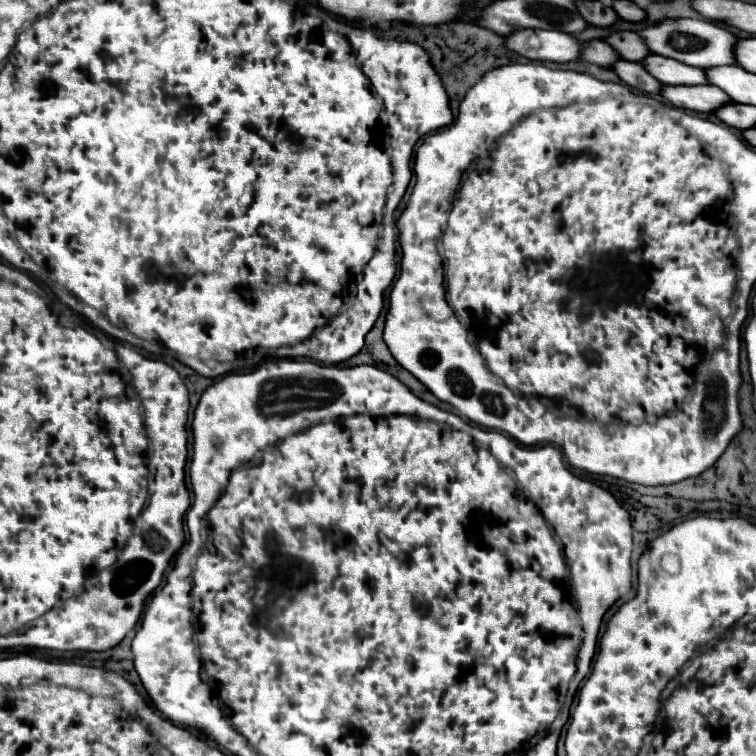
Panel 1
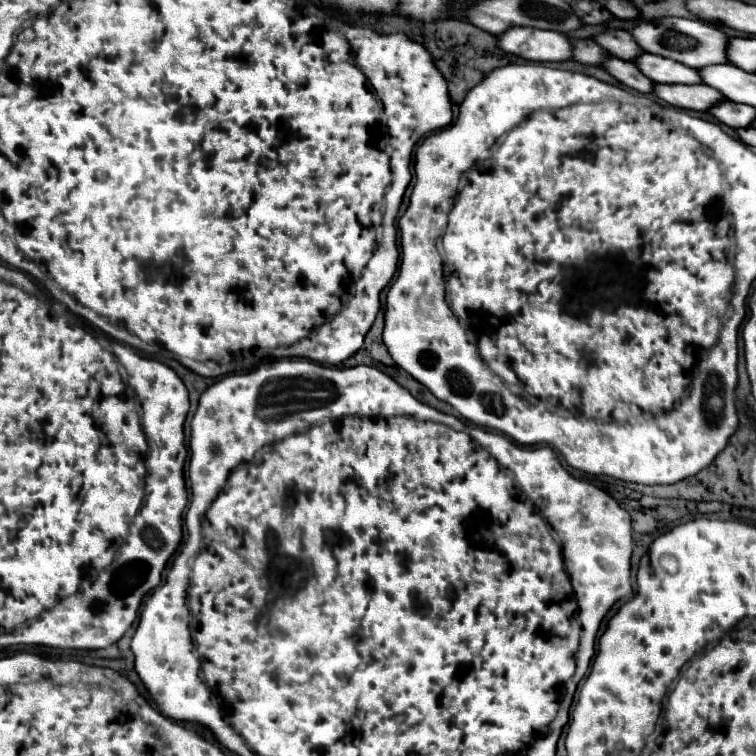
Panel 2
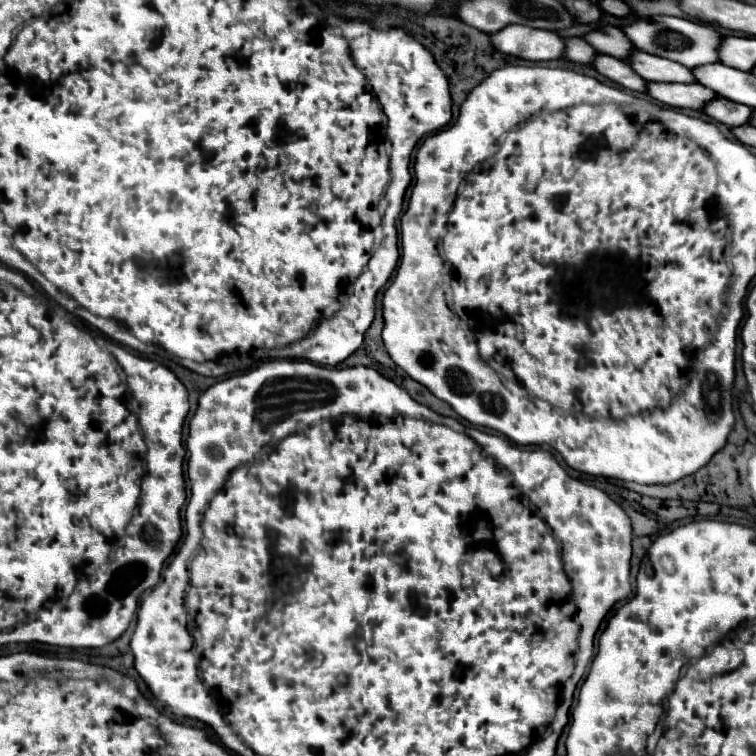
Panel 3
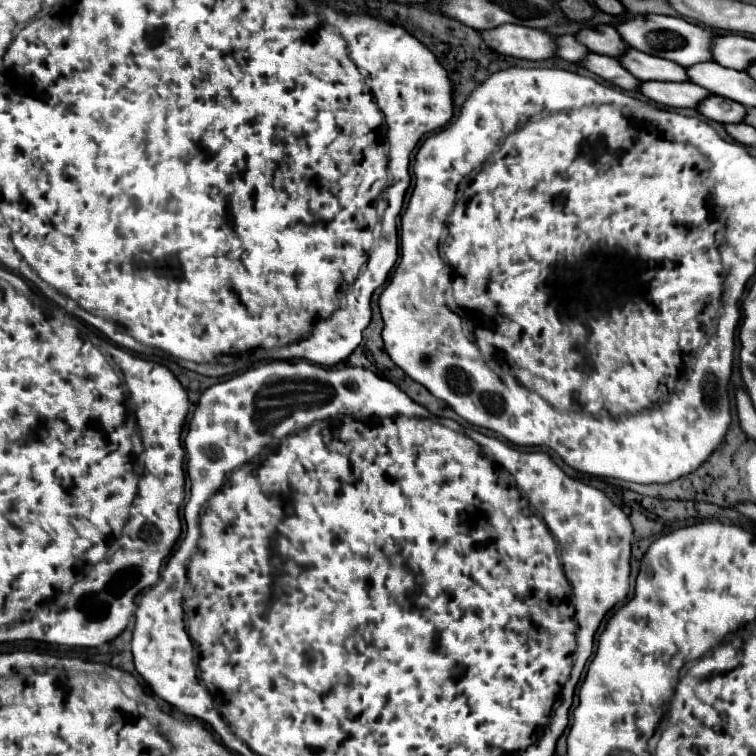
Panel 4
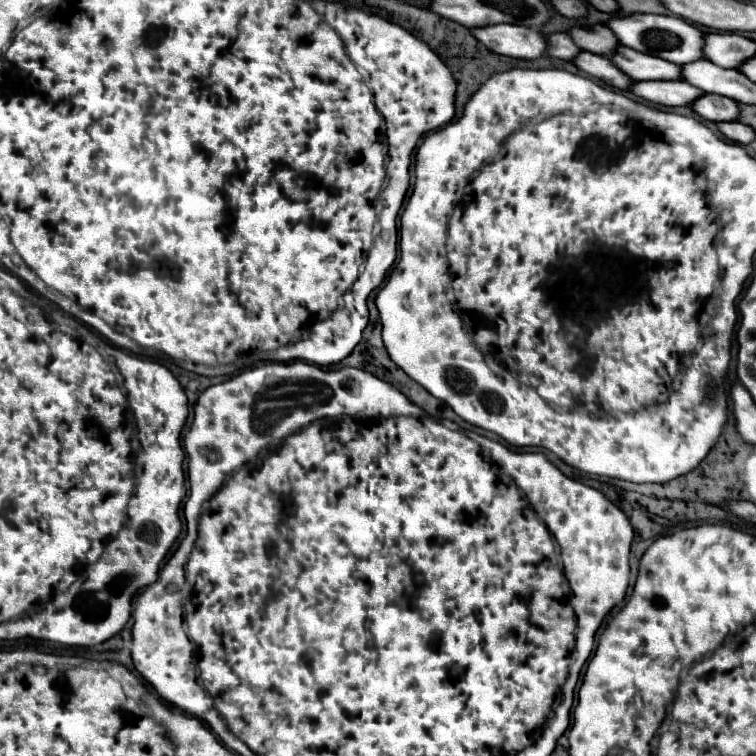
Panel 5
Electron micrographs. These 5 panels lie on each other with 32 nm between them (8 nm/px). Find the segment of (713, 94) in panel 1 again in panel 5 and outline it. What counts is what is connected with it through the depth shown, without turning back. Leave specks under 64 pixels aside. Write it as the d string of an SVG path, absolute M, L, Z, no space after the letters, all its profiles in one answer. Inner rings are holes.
M658 80L658 82L634 82L632 92L644 100L662 106L690 106L704 96L700 88L686 84L686 80Z

